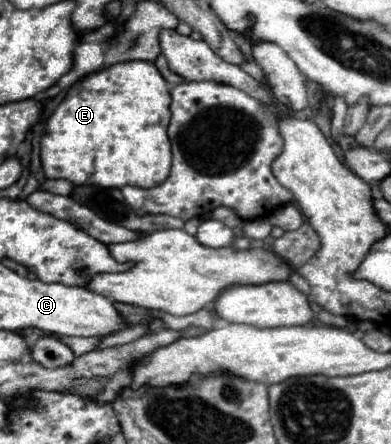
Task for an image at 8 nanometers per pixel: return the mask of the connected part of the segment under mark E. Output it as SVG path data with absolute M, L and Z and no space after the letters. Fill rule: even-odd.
M131 60L131 62L121 62L121 64L113 64L109 68L97 70L91 76L83 76L77 84L73 84L63 102L55 108L55 112L49 116L47 126L45 126L45 134L41 138L41 168L45 178L65 178L73 184L95 184L101 188L123 188L125 184L137 184L141 188L149 188L149 184L161 184L161 180L165 180L165 176L169 176L169 164L171 164L171 152L169 152L169 138L165 136L165 128L169 126L169 86L163 80L163 76L159 74L157 66L153 62L147 60Z

